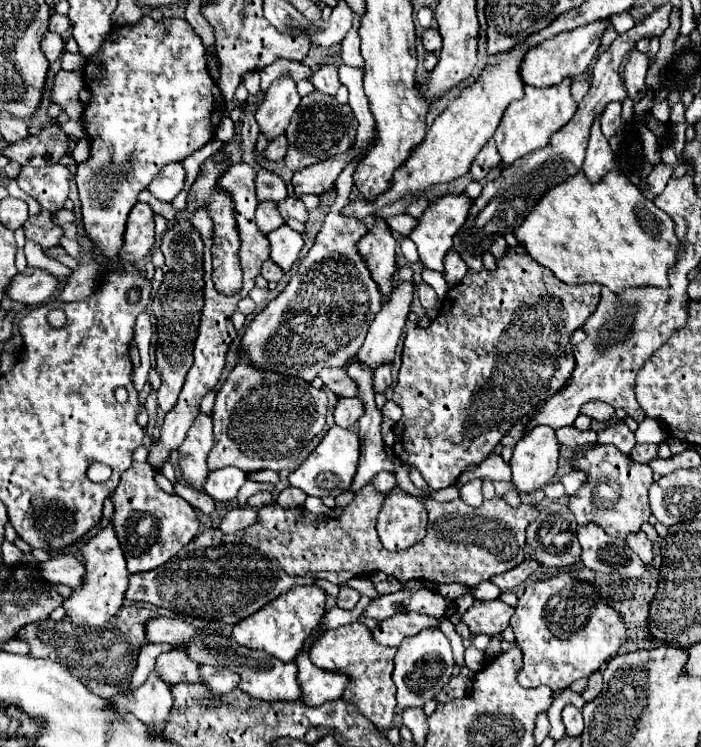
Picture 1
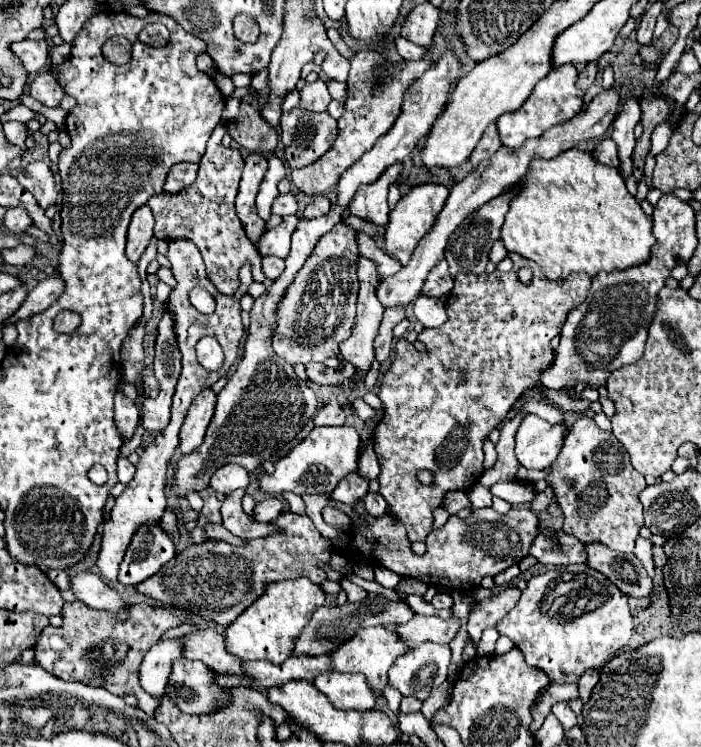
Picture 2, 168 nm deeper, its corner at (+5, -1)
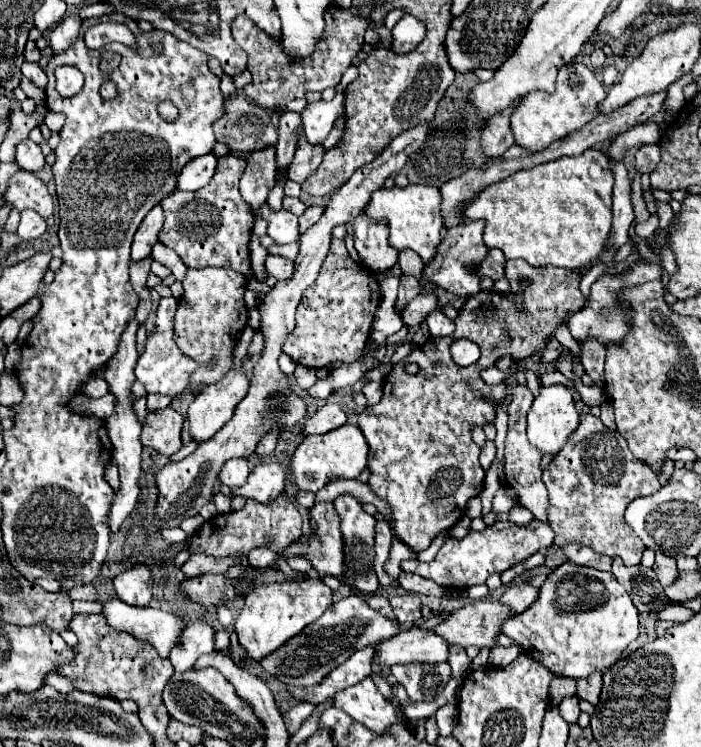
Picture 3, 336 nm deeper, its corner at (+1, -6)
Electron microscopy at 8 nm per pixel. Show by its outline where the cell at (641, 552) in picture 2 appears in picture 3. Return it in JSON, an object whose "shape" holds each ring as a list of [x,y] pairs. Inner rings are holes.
{"shape":[[[655,553],[655,565],[653,571],[663,587],[671,585],[677,579],[677,565],[673,557],[667,557],[665,553]]]}

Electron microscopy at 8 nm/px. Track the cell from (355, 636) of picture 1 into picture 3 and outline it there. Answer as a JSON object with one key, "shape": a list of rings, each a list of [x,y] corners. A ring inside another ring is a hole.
{"shape":[[[407,629],[391,639],[383,639],[375,645],[373,663],[381,667],[391,667],[397,663],[439,663],[447,659],[447,643],[435,637],[429,629]]]}

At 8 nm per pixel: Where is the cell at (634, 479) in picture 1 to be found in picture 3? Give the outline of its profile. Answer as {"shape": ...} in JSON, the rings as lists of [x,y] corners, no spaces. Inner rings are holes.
{"shape":[[[583,413],[563,453],[557,453],[543,471],[543,483],[549,491],[547,517],[555,531],[555,545],[577,541],[589,545],[595,553],[617,555],[627,565],[641,561],[645,545],[627,525],[623,513],[633,499],[659,491],[661,483],[647,465],[629,453],[627,441],[617,431],[609,431],[599,417]]]}

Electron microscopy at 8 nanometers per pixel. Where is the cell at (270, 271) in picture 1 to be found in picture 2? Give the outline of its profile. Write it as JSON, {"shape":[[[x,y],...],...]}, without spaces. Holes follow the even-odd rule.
{"shape":[[[275,256],[263,258],[263,272],[269,280],[277,280],[283,274],[283,268],[285,268],[285,262],[281,258],[275,258]]]}

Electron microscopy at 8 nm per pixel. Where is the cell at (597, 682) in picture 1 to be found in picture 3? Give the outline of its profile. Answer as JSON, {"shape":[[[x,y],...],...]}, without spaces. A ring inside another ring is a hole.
{"shape":[[[593,673],[591,677],[577,681],[577,697],[579,699],[585,699],[591,705],[597,705],[599,693],[601,693],[601,673]]]}

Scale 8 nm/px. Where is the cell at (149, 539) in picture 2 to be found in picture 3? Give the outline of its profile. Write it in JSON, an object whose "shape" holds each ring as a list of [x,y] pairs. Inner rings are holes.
{"shape":[[[135,563],[133,567],[117,575],[113,579],[113,585],[121,601],[135,607],[147,607],[147,603],[151,601],[153,587],[153,565]]]}

